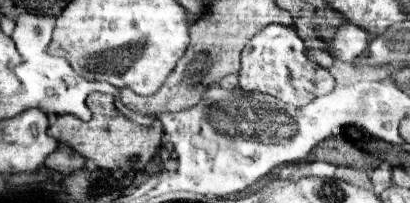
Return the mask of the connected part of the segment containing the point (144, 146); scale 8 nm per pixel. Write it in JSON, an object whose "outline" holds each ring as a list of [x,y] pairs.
{"outline":[[[92,92],[90,94],[90,110],[92,110],[92,120],[82,122],[76,116],[64,114],[58,116],[58,120],[48,128],[50,136],[54,136],[60,142],[66,142],[70,148],[80,152],[84,158],[96,162],[100,168],[108,170],[118,170],[118,168],[134,168],[134,170],[144,170],[148,160],[156,154],[162,138],[162,124],[156,120],[152,126],[140,126],[126,116],[122,116],[116,106],[114,98],[110,94],[102,92]]]}

